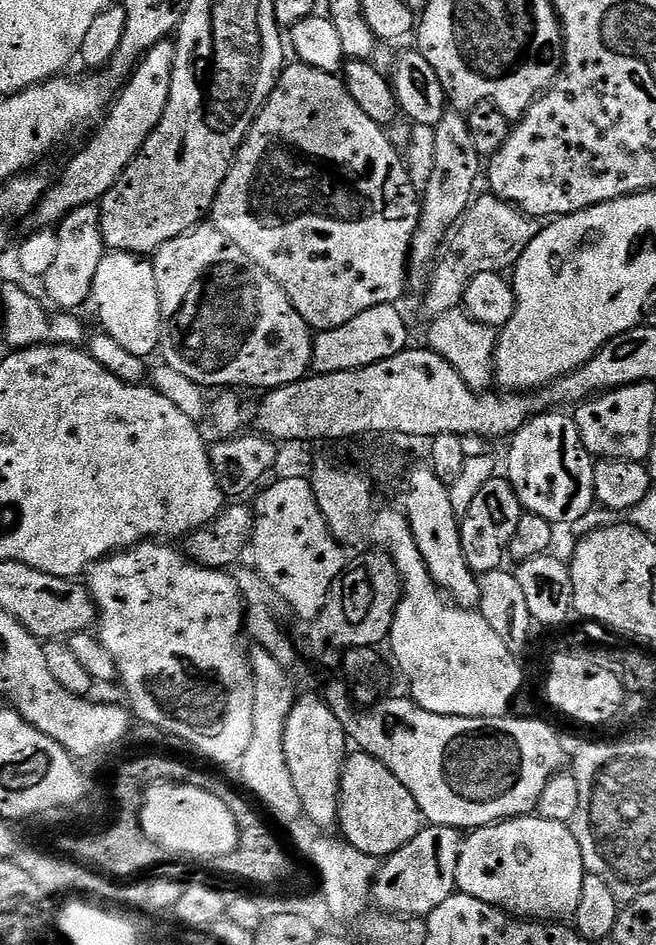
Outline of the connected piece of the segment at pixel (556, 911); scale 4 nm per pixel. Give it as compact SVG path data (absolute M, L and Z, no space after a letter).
M535 814L530 816L517 816L515 820L502 820L498 824L489 824L486 828L477 828L471 833L472 836L463 841L460 845L460 857L458 858L458 874L456 875L457 889L463 895L470 898L478 898L490 906L500 908L503 912L509 913L517 918L527 918L533 922L556 922L561 918L575 917L578 910L578 898L582 898L582 882L586 875L584 863L582 862L582 850L578 850L578 842L574 838L571 827L568 824L559 824L543 820Z

